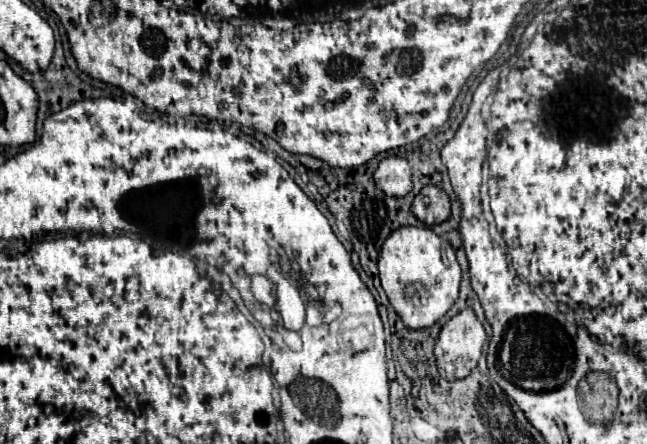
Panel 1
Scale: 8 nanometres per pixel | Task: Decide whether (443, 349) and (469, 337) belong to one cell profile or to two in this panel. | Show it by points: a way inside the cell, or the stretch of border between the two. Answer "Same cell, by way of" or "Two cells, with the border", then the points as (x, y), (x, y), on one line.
Same cell, by way of (457, 346)

